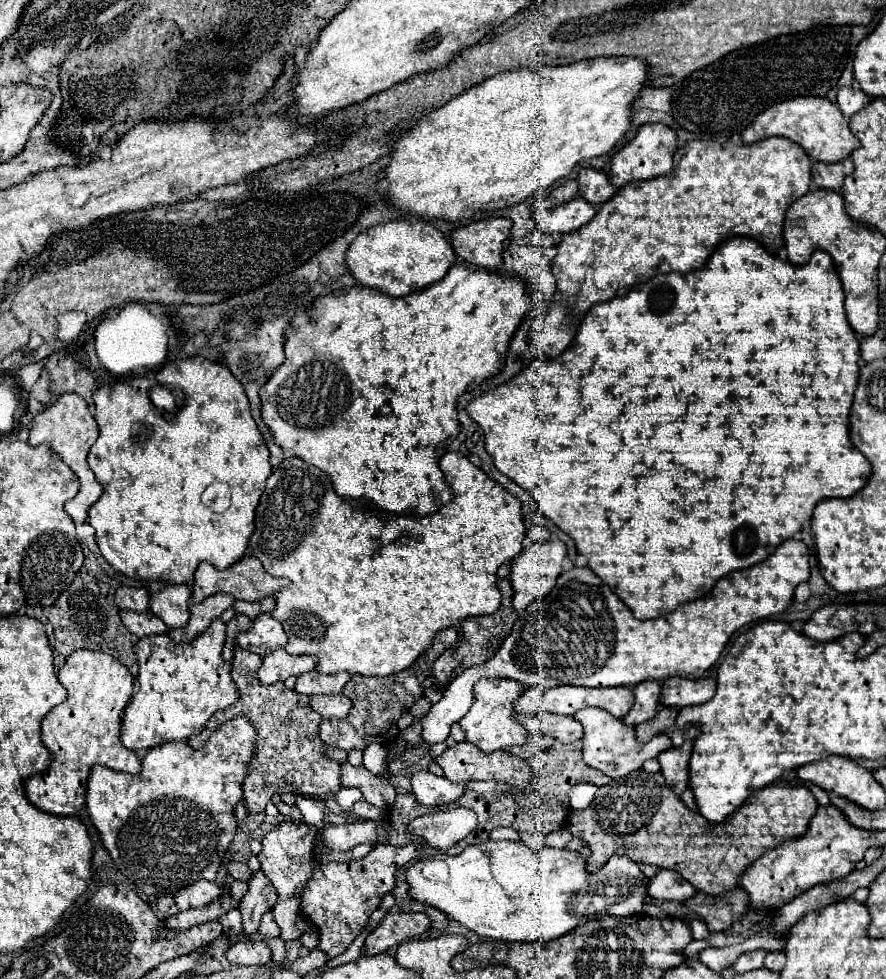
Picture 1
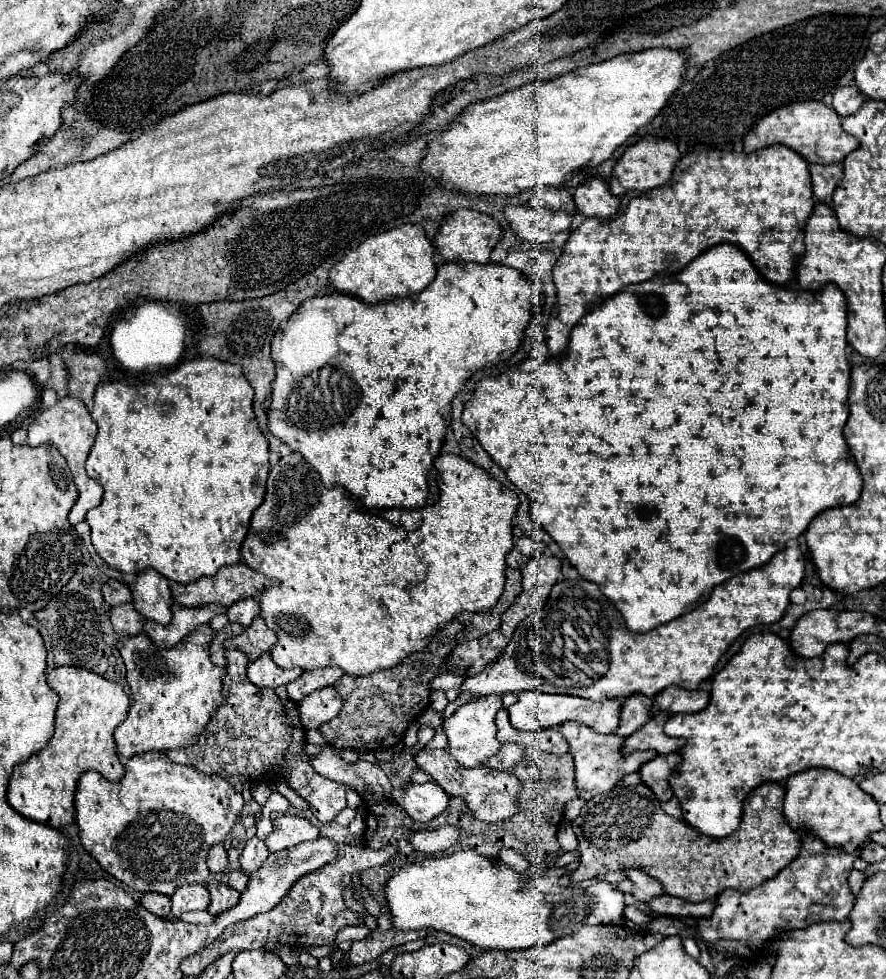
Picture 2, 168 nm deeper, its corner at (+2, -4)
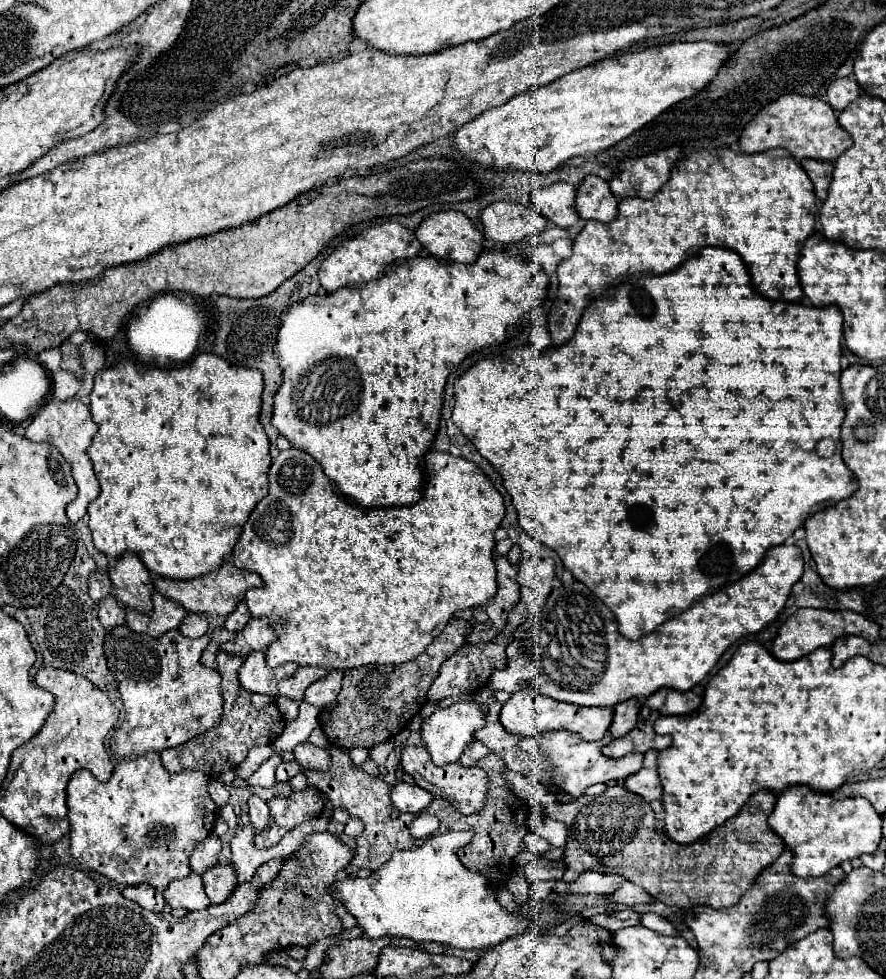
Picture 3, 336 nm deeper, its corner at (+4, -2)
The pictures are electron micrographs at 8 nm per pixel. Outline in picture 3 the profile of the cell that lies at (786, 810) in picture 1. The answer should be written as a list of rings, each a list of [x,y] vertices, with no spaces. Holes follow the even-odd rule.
[[[613,785],[597,797],[583,795],[567,805],[549,803],[545,813],[567,825],[567,845],[561,857],[565,863],[565,883],[573,883],[583,871],[611,873],[623,875],[665,905],[679,909],[691,909],[695,905],[723,909],[735,905],[753,887],[759,871],[771,865],[785,849],[783,841],[767,825],[775,801],[777,797],[771,791],[751,795],[739,815],[731,817],[721,831],[711,831],[691,845],[679,845],[657,833],[653,829],[653,809],[621,785]]]

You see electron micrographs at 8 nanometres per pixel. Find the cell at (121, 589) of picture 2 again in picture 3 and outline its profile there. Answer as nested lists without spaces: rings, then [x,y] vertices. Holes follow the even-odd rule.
[[[91,573],[89,575],[89,595],[91,599],[99,601],[103,597],[107,597],[111,593],[111,581],[107,577],[107,573]]]

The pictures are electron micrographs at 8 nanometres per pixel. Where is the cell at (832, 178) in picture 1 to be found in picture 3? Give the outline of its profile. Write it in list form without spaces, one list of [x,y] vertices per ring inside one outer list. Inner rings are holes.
[[[801,159],[799,163],[805,169],[805,173],[809,175],[809,179],[813,181],[815,195],[821,201],[825,201],[827,199],[827,191],[829,191],[829,183],[833,179],[833,163],[815,161],[815,159]]]

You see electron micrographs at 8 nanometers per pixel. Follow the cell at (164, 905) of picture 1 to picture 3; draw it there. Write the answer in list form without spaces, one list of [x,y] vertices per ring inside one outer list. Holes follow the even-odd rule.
[[[133,885],[133,887],[125,887],[123,889],[123,897],[141,905],[143,909],[147,911],[153,911],[153,913],[161,913],[163,907],[165,907],[165,899],[163,895],[151,887],[151,885]]]

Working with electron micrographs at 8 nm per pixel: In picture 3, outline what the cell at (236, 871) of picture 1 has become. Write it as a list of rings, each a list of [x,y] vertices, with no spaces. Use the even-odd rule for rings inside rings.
[[[215,833],[207,835],[207,839],[203,839],[203,843],[199,843],[199,847],[191,855],[191,869],[201,875],[207,867],[217,865],[219,851],[221,851],[219,837]]]

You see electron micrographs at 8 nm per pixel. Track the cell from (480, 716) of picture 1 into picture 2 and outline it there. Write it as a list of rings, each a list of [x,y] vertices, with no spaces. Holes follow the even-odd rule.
[[[485,695],[479,699],[473,699],[469,705],[461,705],[449,719],[445,719],[443,729],[449,739],[449,751],[451,755],[465,767],[479,767],[489,757],[501,751],[503,743],[497,741],[497,727],[495,727],[495,715],[503,707],[501,695]]]

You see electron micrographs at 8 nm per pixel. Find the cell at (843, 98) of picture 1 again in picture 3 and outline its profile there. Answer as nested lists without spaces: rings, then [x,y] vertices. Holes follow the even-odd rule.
[[[841,77],[835,79],[827,89],[827,101],[835,111],[843,111],[851,101],[855,101],[861,95],[861,89],[855,79]]]

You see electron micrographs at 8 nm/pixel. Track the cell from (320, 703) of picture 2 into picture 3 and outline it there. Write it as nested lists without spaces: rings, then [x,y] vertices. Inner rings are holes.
[[[335,669],[329,671],[327,677],[315,681],[313,685],[307,687],[305,691],[305,701],[317,707],[325,707],[329,703],[333,703],[341,691],[341,679],[343,679],[343,671]]]

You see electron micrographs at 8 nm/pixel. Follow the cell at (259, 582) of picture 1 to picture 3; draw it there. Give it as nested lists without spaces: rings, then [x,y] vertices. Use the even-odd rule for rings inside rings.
[[[221,563],[219,569],[203,575],[203,577],[195,577],[191,581],[175,581],[175,579],[165,579],[165,577],[153,577],[153,583],[155,583],[155,589],[163,597],[179,603],[189,613],[229,615],[237,607],[237,603],[241,603],[245,599],[245,593],[249,589],[263,585],[263,579],[257,573],[237,569],[233,563]]]

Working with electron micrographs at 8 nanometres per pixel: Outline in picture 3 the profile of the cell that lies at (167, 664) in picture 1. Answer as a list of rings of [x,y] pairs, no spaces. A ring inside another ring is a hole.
[[[119,625],[107,631],[105,635],[105,655],[107,667],[115,675],[117,689],[121,693],[121,701],[125,707],[125,717],[119,729],[115,729],[109,749],[121,757],[139,757],[149,751],[163,751],[169,747],[183,745],[185,741],[205,733],[215,723],[219,723],[223,697],[221,697],[221,675],[215,669],[207,669],[201,665],[201,653],[209,645],[209,637],[203,635],[199,639],[189,639],[181,635],[179,629],[171,629],[161,637],[149,637],[131,631],[127,625]]]

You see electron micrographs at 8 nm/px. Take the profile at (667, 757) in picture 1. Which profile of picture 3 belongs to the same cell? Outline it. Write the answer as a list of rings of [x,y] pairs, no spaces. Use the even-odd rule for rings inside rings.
[[[647,751],[645,753],[645,761],[643,761],[643,769],[631,777],[625,779],[625,789],[643,797],[647,803],[661,799],[663,797],[663,789],[657,777],[657,751]]]

